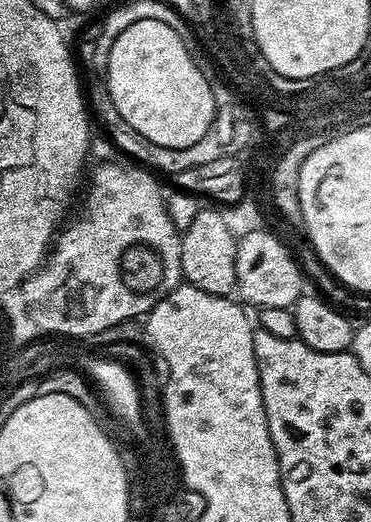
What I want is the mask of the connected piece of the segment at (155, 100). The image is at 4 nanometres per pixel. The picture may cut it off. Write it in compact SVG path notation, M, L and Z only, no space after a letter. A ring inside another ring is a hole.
M135 24L106 60L111 68L111 92L123 108L123 116L159 144L191 144L211 120L215 99L188 46L186 39L175 40L163 24Z

